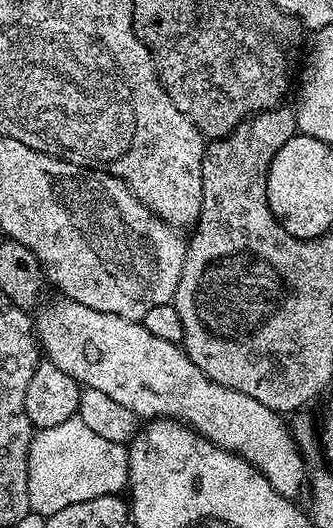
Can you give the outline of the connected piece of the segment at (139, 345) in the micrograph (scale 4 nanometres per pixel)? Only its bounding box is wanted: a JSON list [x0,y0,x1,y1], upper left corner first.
[36,298,308,502]

